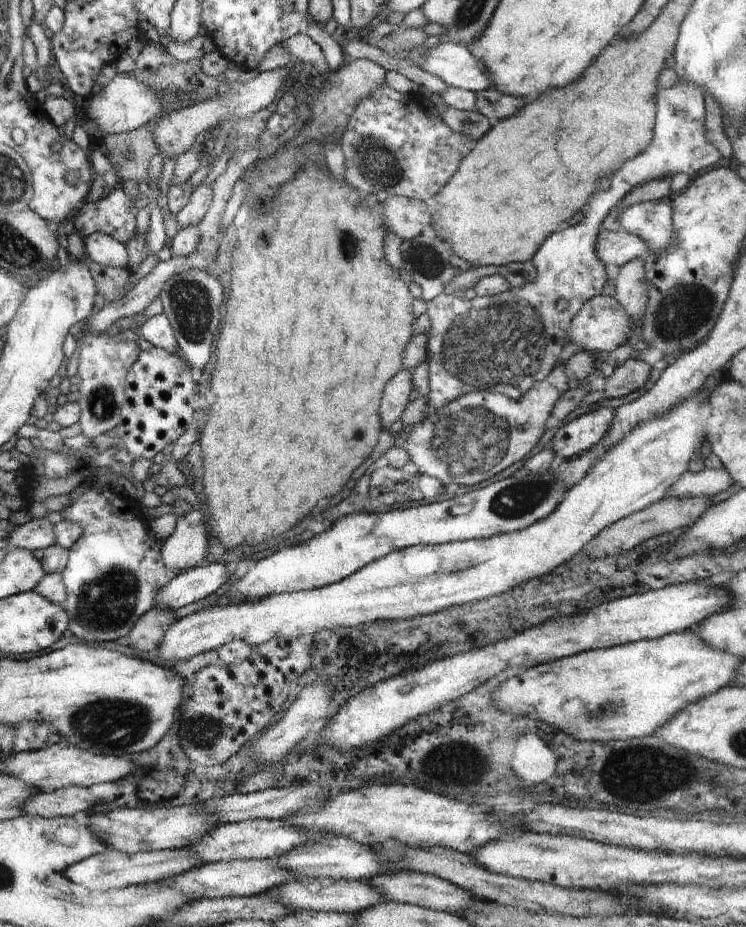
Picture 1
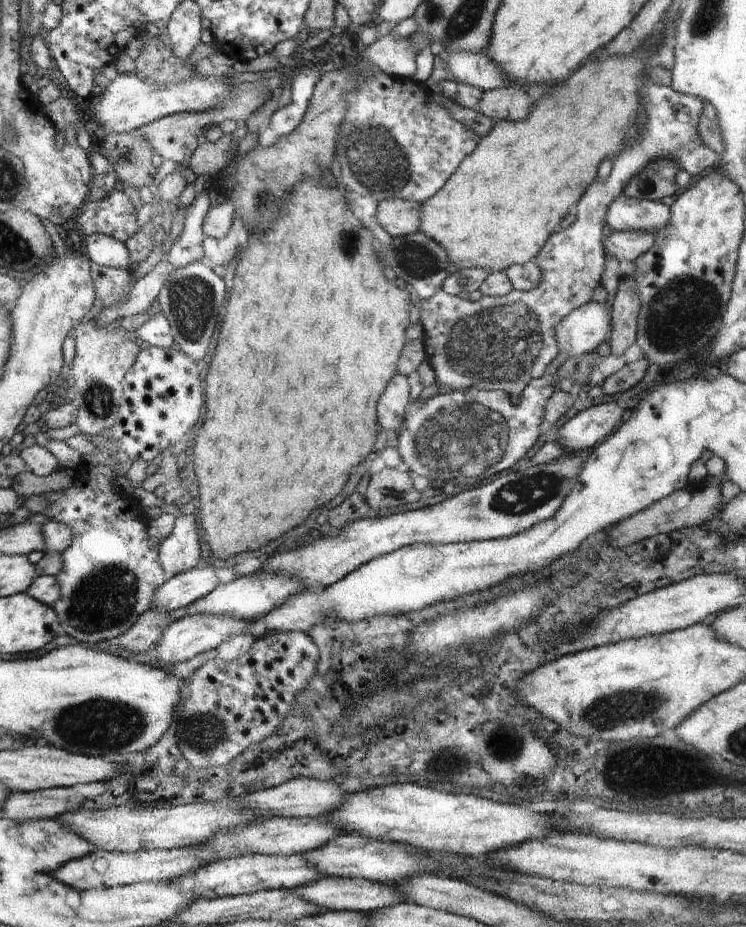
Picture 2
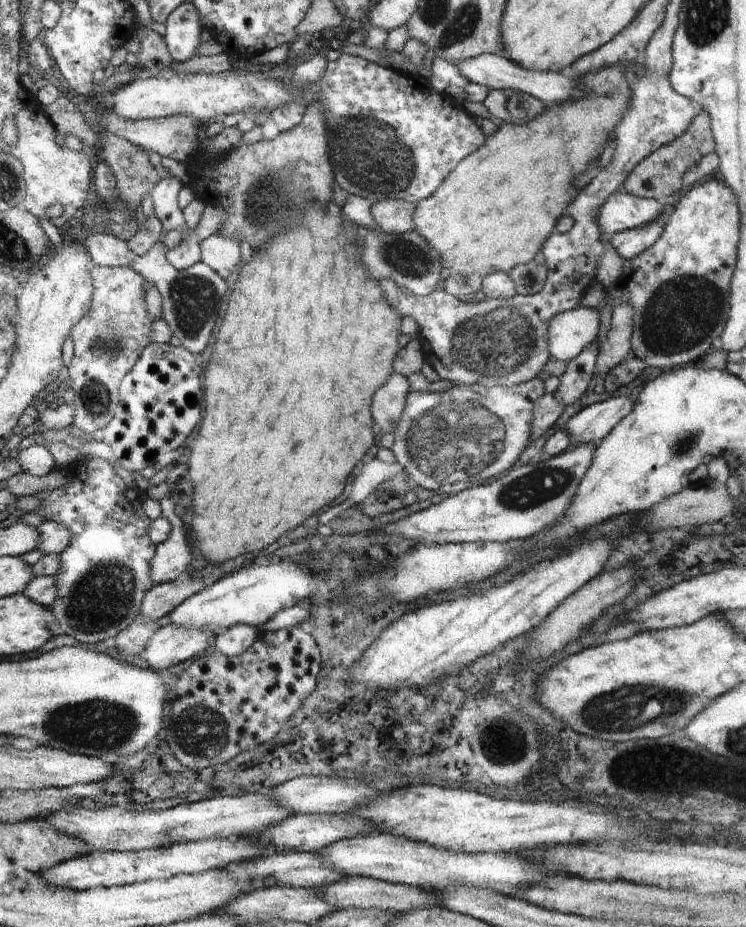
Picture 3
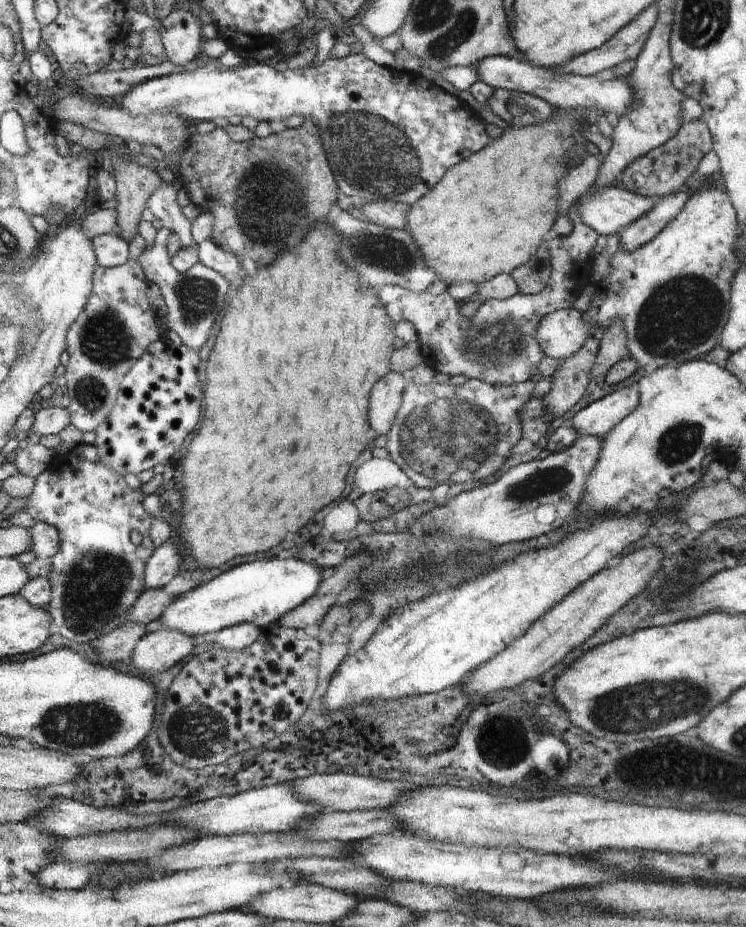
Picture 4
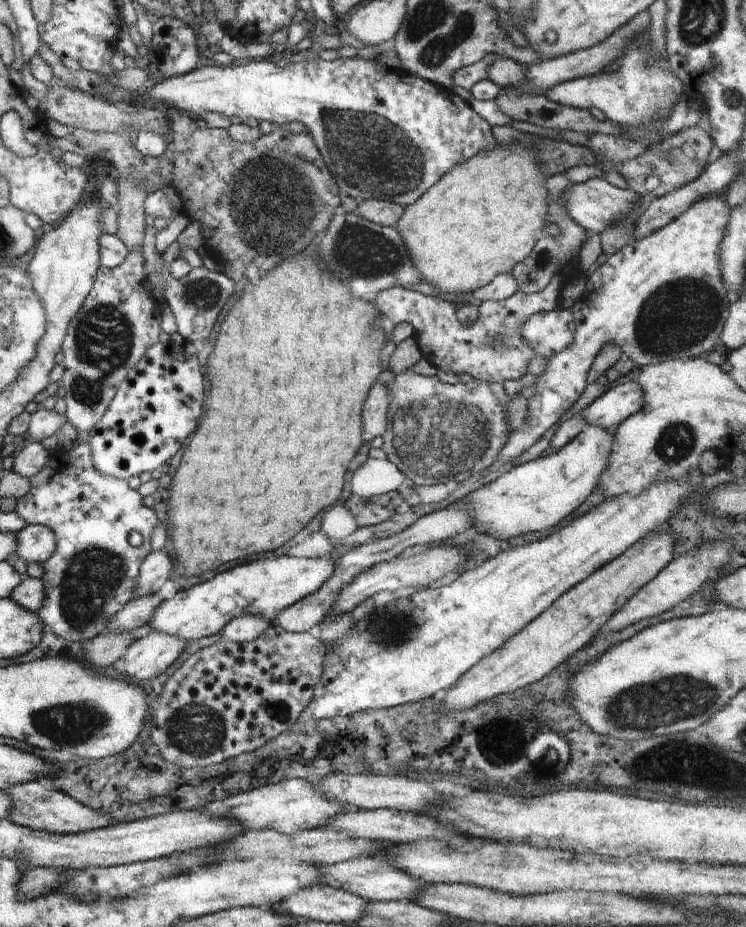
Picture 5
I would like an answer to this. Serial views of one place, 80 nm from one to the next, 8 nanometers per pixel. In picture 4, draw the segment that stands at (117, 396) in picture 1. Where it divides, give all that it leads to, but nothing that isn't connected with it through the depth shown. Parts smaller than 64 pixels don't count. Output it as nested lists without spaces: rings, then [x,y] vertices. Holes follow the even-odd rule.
[[[138,233],[129,244],[130,258],[122,266],[97,266],[89,303],[69,330],[69,350],[64,363],[66,372],[61,380],[71,400],[67,408],[71,424],[82,433],[97,430],[109,417],[120,393],[122,378],[146,352],[146,348],[154,340],[159,340],[158,320],[146,300],[148,282],[138,261],[145,252],[145,240]]]

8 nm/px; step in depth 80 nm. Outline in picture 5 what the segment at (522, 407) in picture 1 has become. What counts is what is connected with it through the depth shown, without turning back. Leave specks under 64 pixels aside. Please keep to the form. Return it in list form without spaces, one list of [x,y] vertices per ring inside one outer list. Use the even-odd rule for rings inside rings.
[[[411,371],[394,373],[394,380],[390,382],[388,379],[384,383],[390,392],[390,406],[386,412],[386,431],[382,436],[381,449],[386,458],[414,482],[414,490],[422,499],[422,504],[441,502],[456,489],[456,483],[459,487],[472,484],[502,466],[501,461],[496,461],[496,456],[513,432],[508,428],[508,404],[512,397],[502,386],[495,387],[484,382],[450,385],[440,382],[437,377],[421,376]]]

